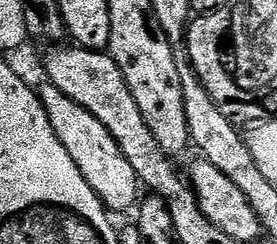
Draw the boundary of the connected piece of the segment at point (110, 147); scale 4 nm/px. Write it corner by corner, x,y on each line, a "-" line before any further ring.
49,84
43,86
40,97
44,112
52,124
52,132
56,132
60,144
68,148
68,156
72,156
76,168
80,168
80,176
88,180
88,188
96,192
96,196
106,206
107,211
126,210
130,205
133,207
140,198
140,193
138,194
140,183
136,172
132,172
132,164
128,164
124,152
120,152
108,128
104,128
104,124
100,124
100,120
96,120
96,116
92,116
90,110
76,104
76,100
64,96
60,88

